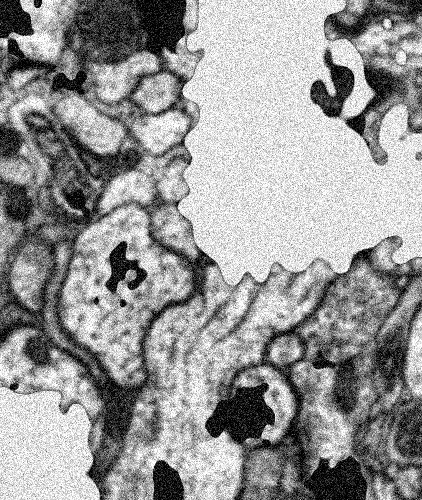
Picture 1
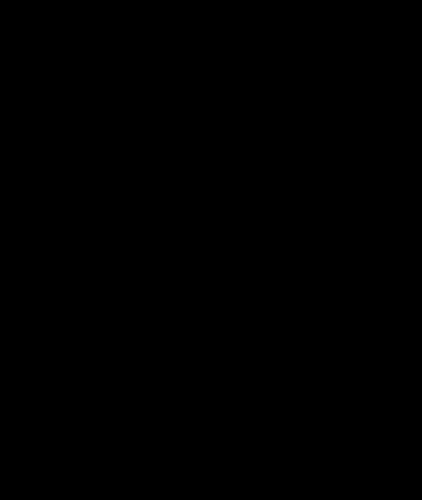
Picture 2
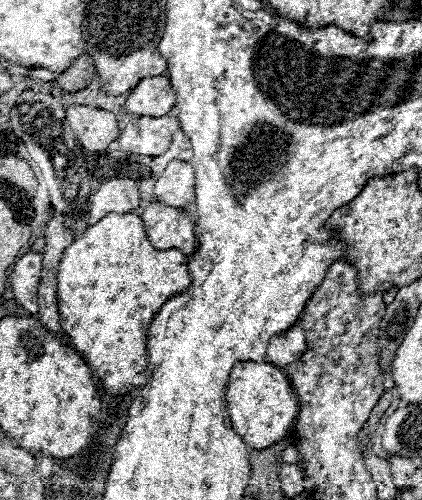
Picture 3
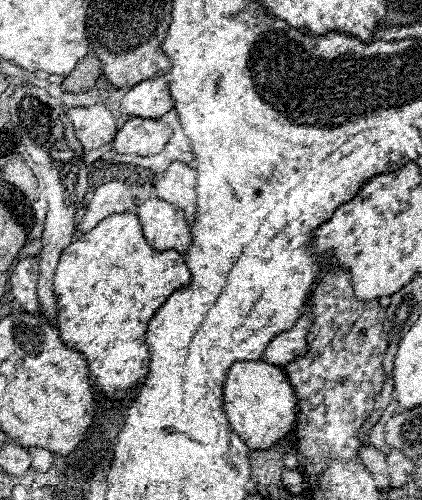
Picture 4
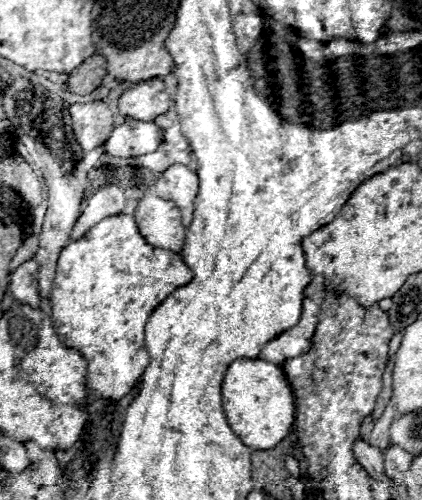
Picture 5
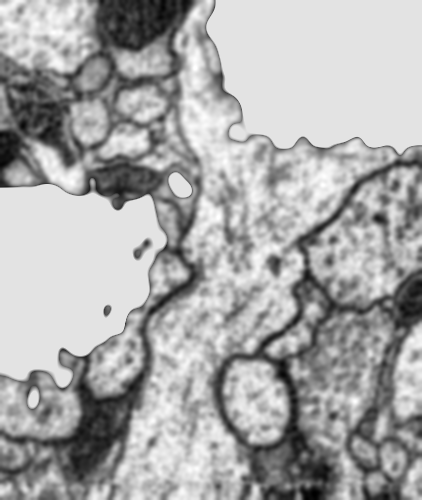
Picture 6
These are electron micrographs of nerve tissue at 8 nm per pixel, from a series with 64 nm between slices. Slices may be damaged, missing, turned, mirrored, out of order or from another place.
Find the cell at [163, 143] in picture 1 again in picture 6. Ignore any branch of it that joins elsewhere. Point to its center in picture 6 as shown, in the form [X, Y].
[127, 141]

